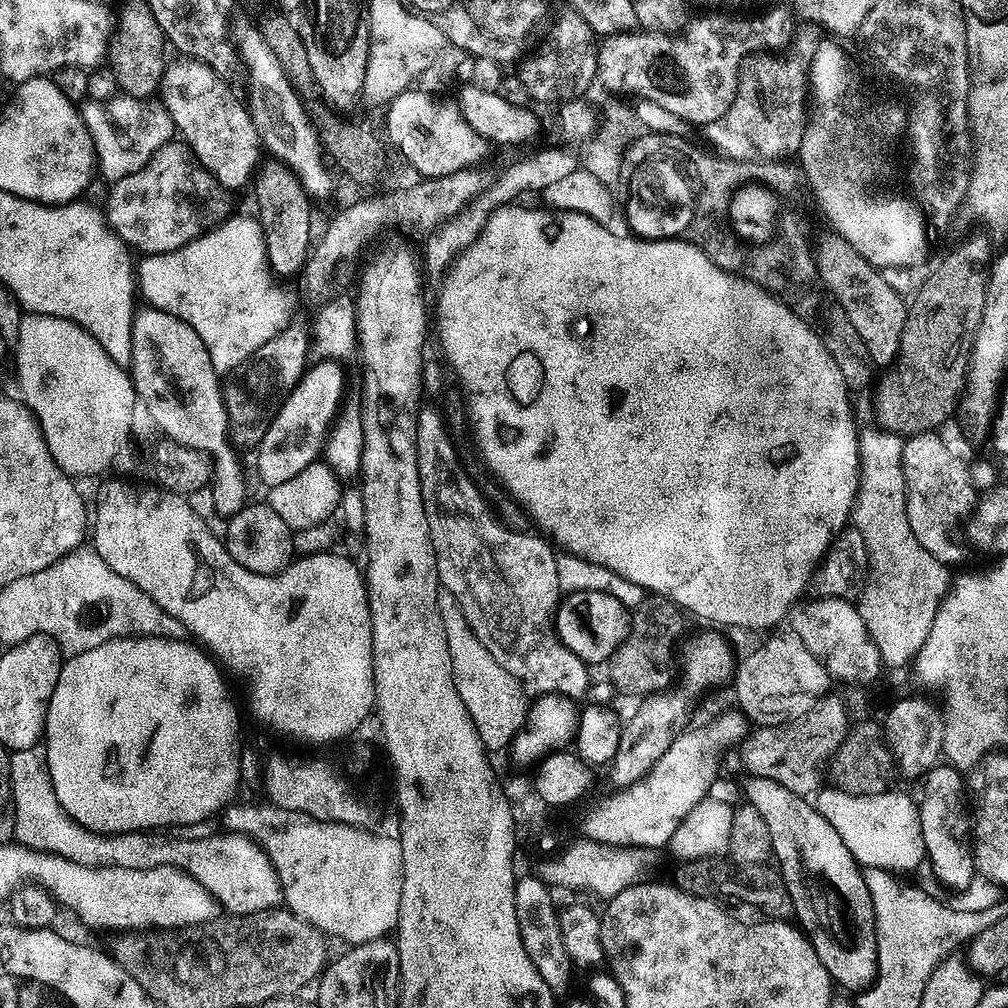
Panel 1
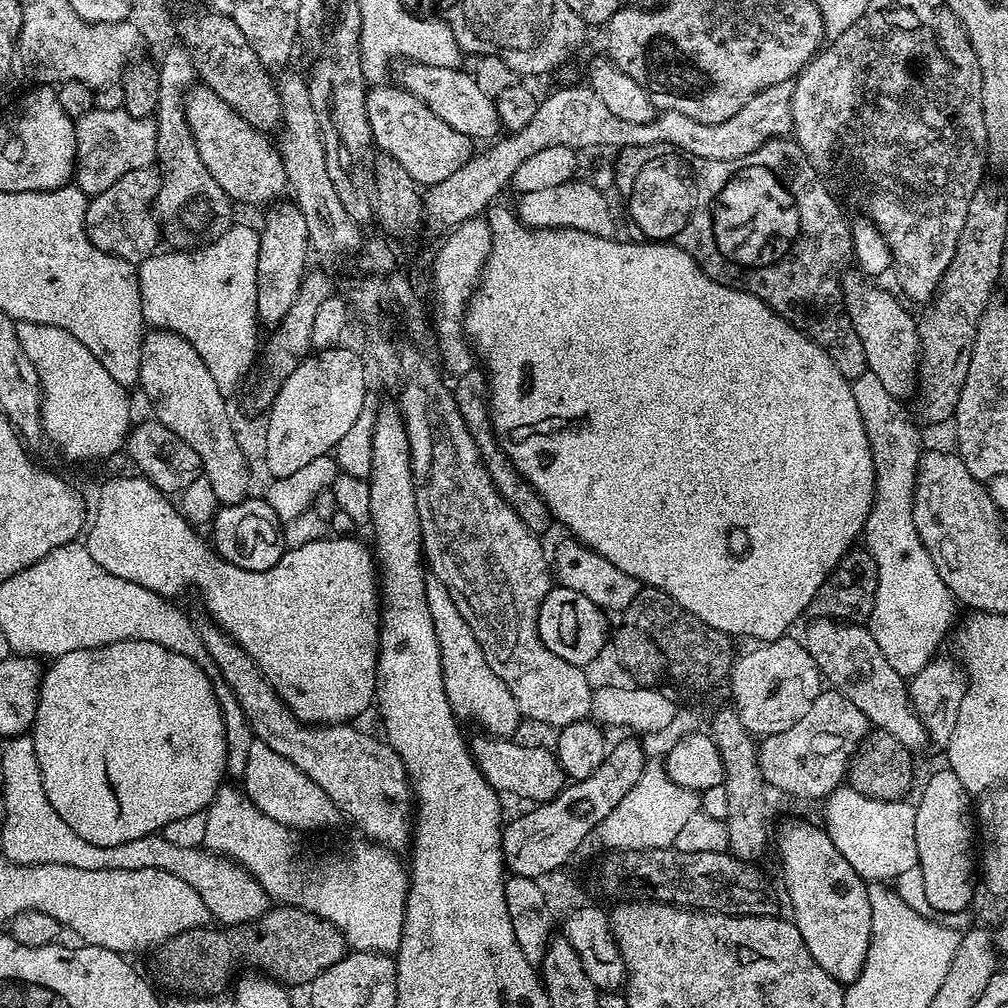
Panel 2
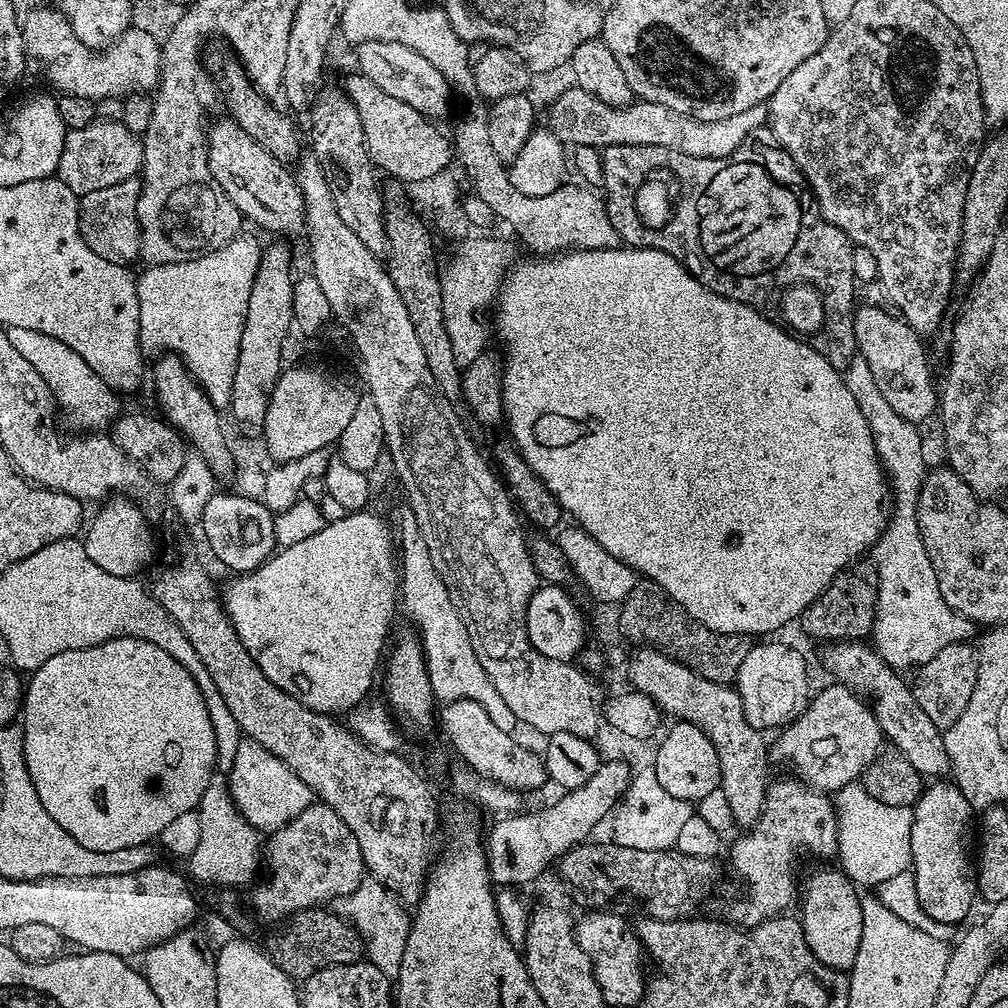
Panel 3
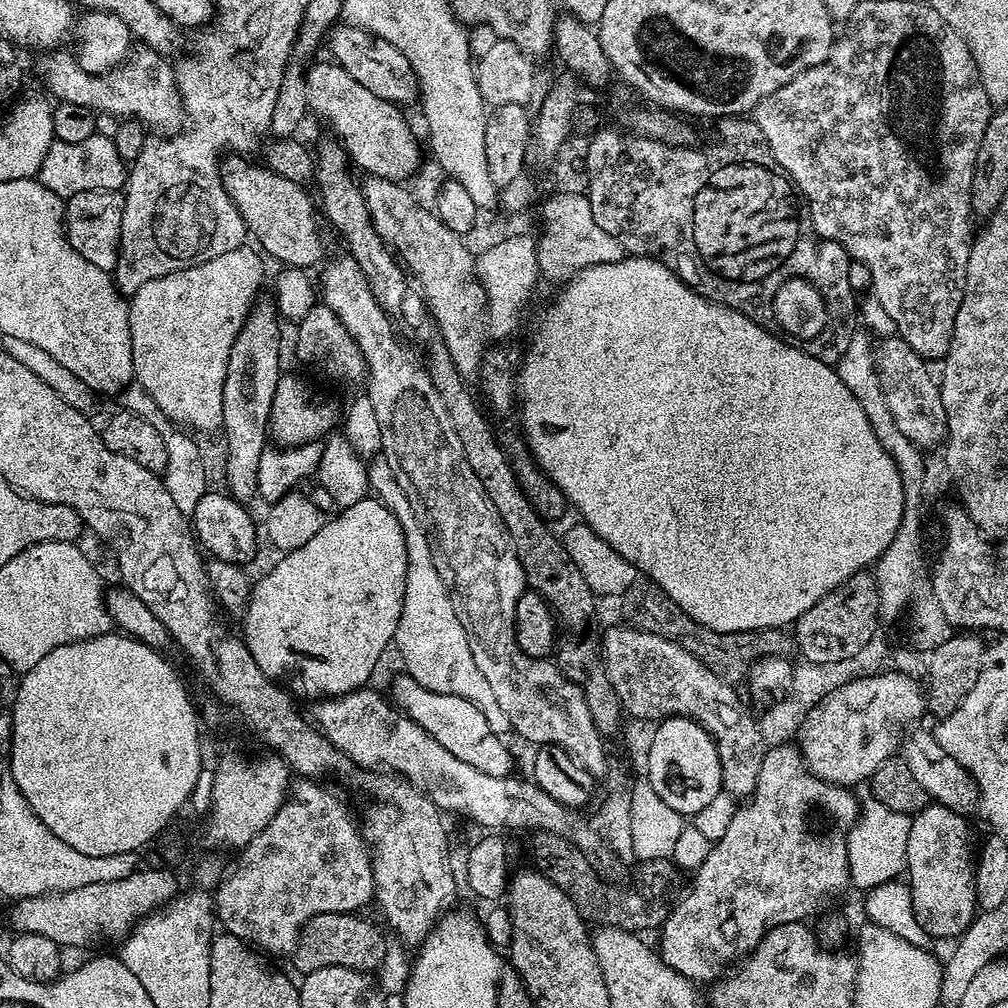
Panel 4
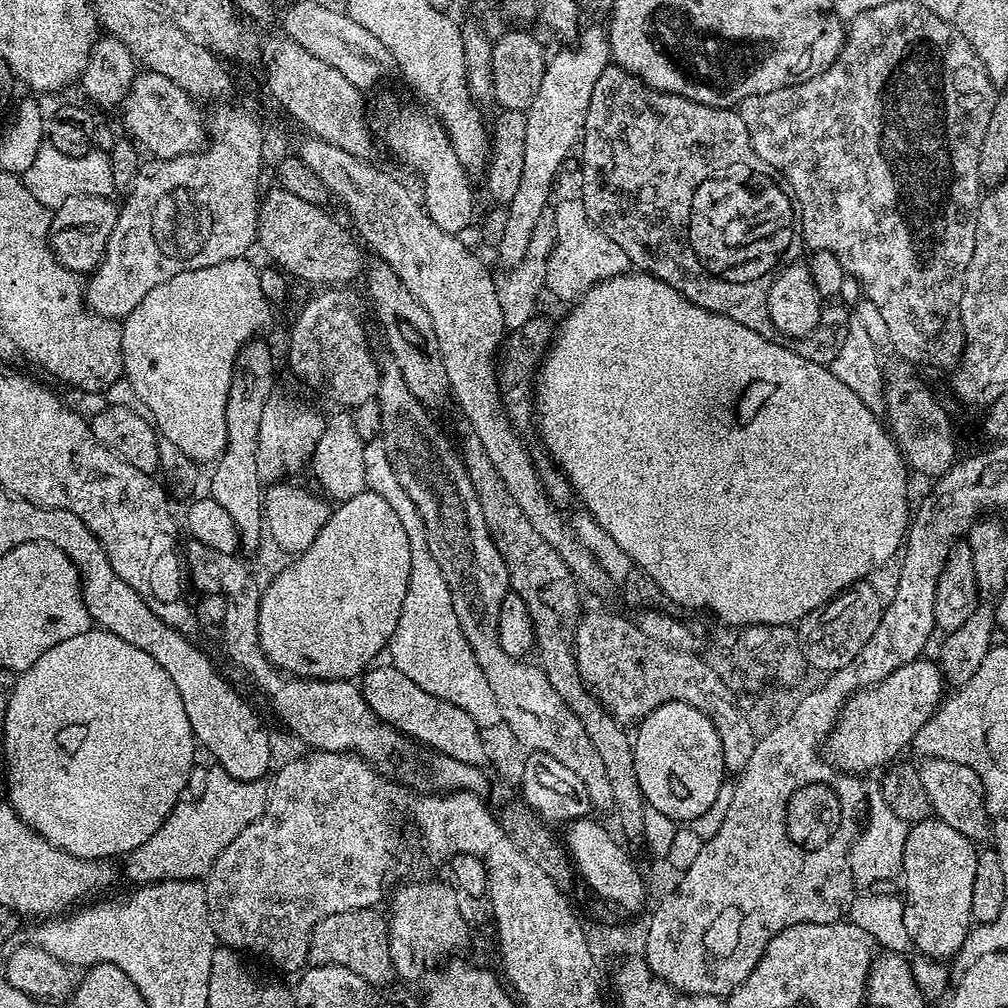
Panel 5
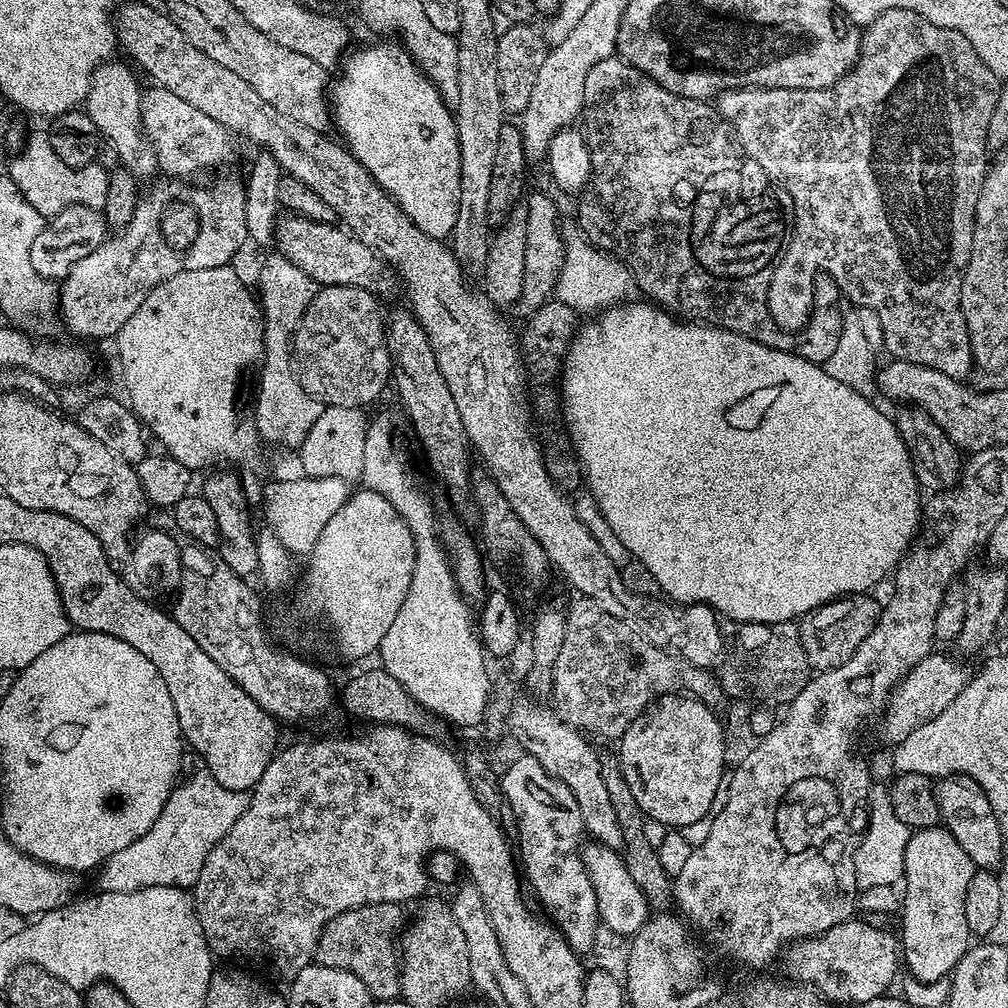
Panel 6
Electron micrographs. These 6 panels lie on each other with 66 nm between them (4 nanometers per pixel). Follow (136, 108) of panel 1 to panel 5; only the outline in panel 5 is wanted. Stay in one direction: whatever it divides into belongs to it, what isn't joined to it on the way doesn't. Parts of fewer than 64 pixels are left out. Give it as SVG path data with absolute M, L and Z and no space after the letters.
M47 142L38 150L34 162L27 172L23 173L22 179L27 184L30 194L49 210L60 208L62 202L66 202L66 198L111 197L116 192L112 161L105 153L103 156L100 150L93 150L81 156L71 156L54 150L54 146Z

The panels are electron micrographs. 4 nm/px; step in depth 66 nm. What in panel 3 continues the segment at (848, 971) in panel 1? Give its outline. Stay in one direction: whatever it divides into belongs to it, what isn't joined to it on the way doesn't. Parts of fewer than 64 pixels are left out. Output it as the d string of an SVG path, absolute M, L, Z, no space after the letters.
M824 868L814 871L805 884L803 881L802 888L800 921L811 953L823 965L843 972L849 971L855 962L862 938L863 910L857 885L841 869Z

